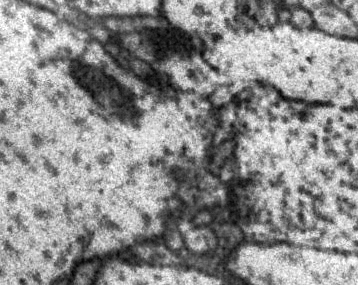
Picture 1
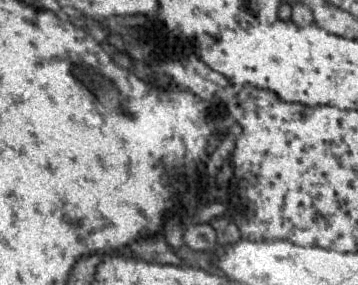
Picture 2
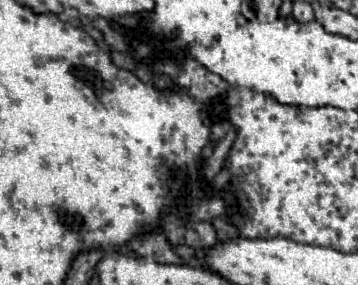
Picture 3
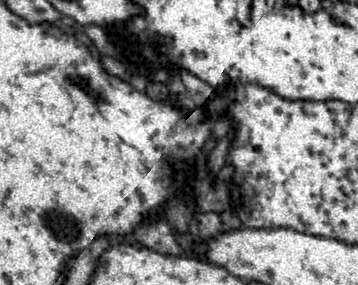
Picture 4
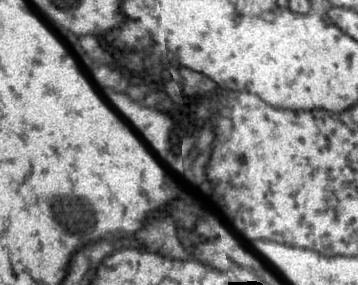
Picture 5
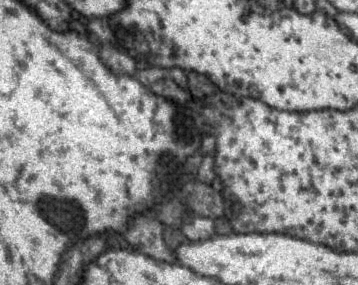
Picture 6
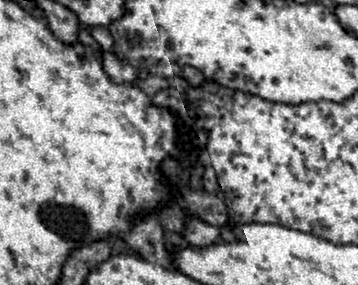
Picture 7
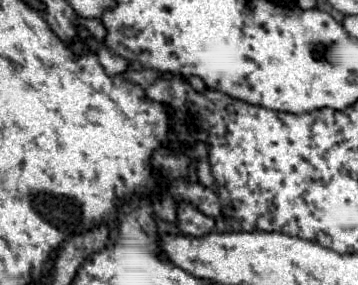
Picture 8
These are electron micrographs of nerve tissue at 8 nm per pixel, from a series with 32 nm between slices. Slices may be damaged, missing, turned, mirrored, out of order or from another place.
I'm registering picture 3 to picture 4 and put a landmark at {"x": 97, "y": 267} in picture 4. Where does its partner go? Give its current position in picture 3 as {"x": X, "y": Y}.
{"x": 91, "y": 275}

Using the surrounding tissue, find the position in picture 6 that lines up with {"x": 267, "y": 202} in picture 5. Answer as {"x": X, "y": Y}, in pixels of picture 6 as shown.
{"x": 279, "y": 198}

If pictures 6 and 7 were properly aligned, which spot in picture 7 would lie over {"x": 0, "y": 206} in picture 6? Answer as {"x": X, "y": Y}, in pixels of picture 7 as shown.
{"x": 5, "y": 215}

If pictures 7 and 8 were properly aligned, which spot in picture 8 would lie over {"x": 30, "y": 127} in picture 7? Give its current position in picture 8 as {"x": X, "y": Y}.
{"x": 25, "y": 118}

